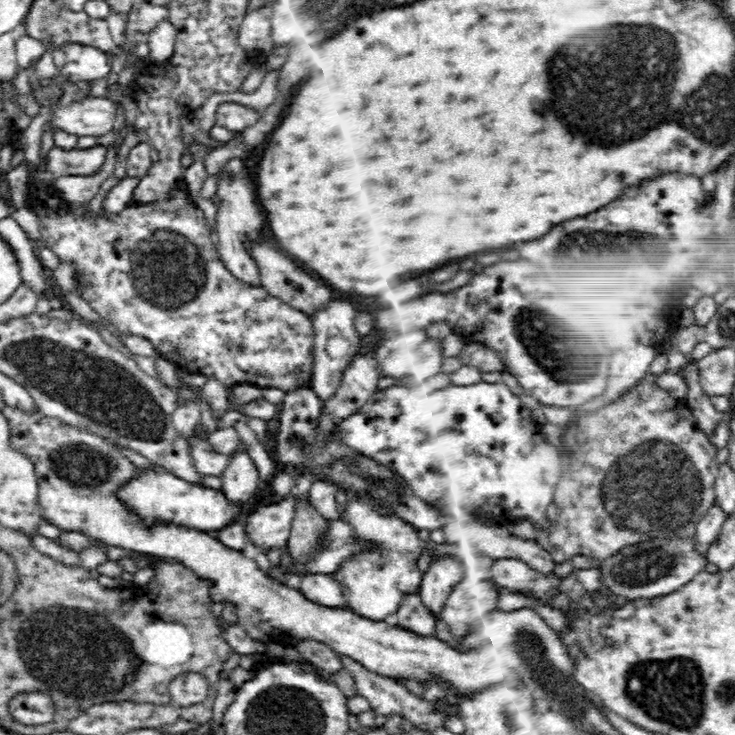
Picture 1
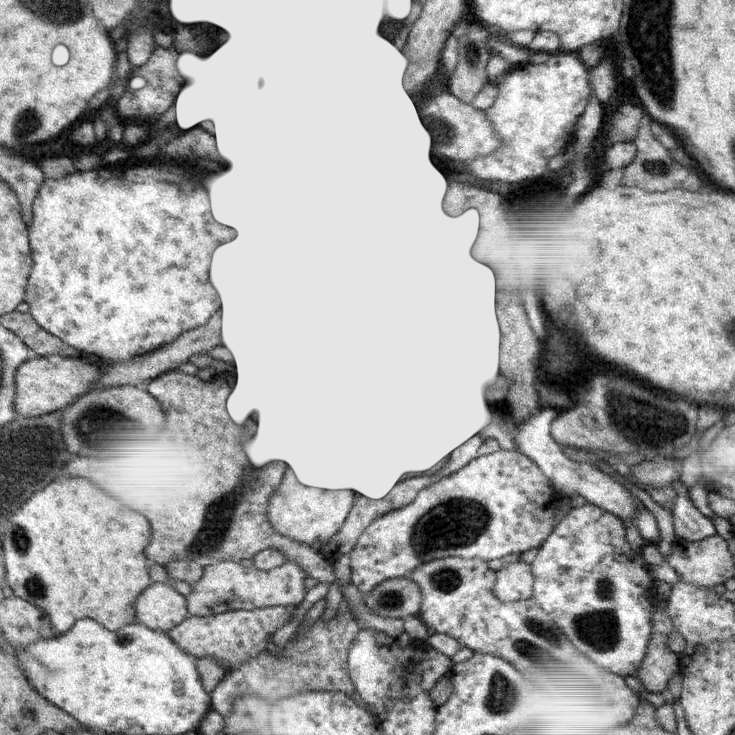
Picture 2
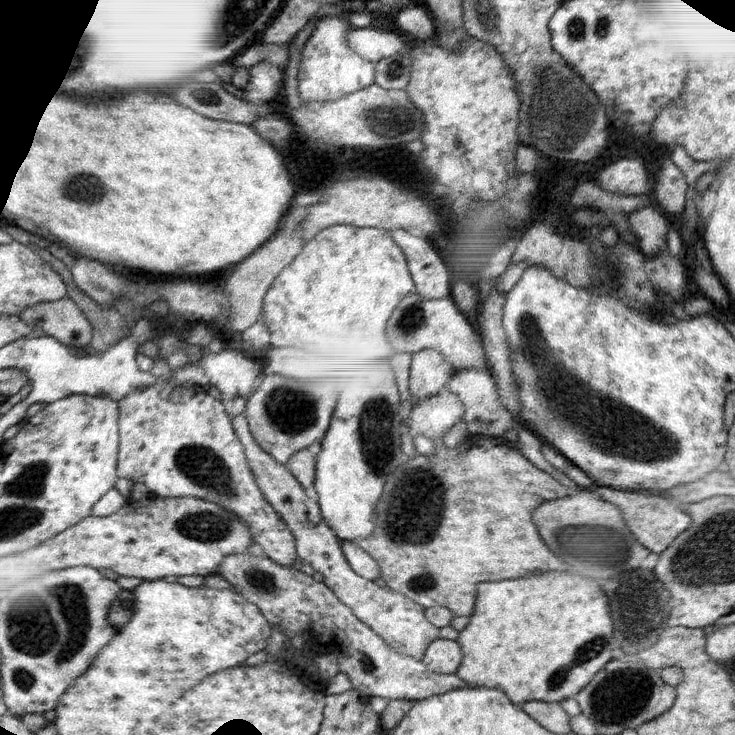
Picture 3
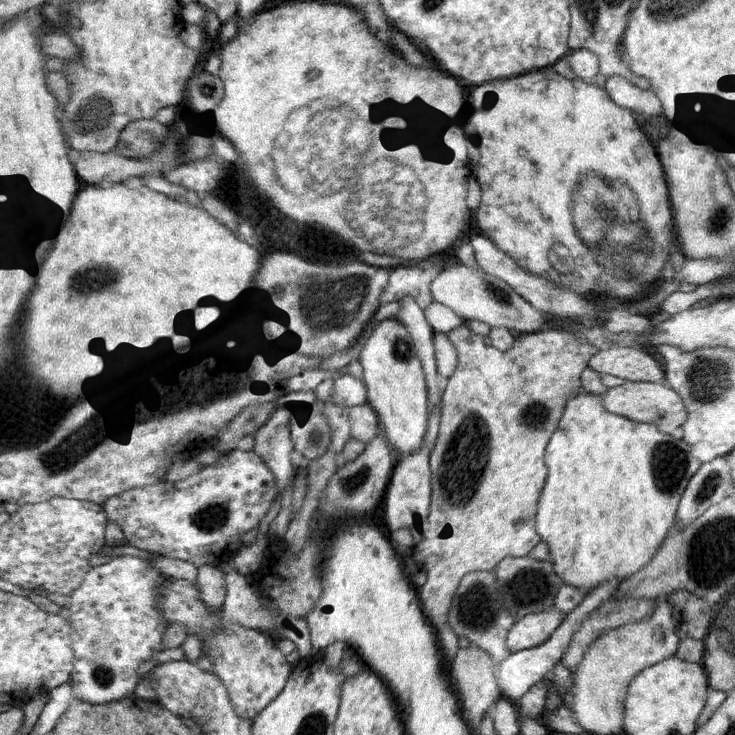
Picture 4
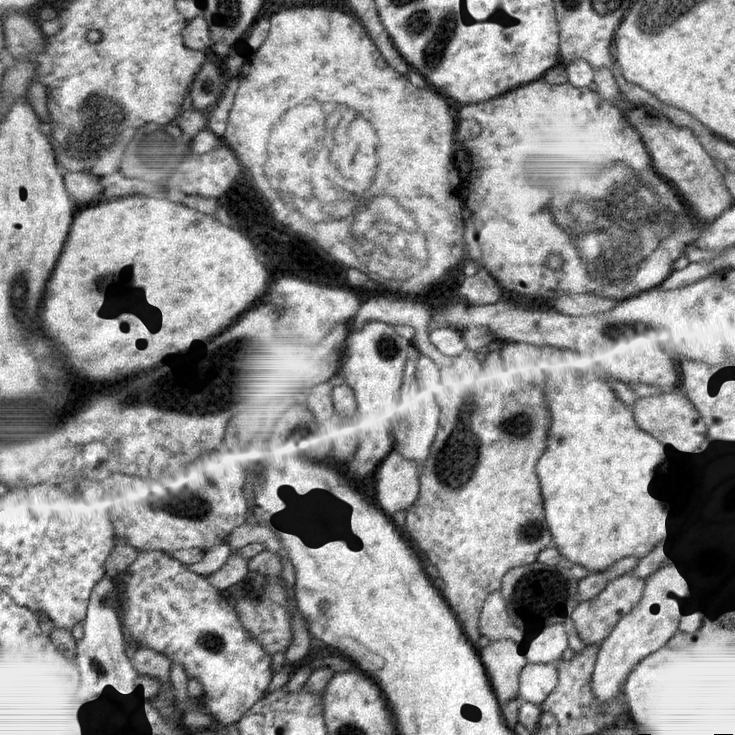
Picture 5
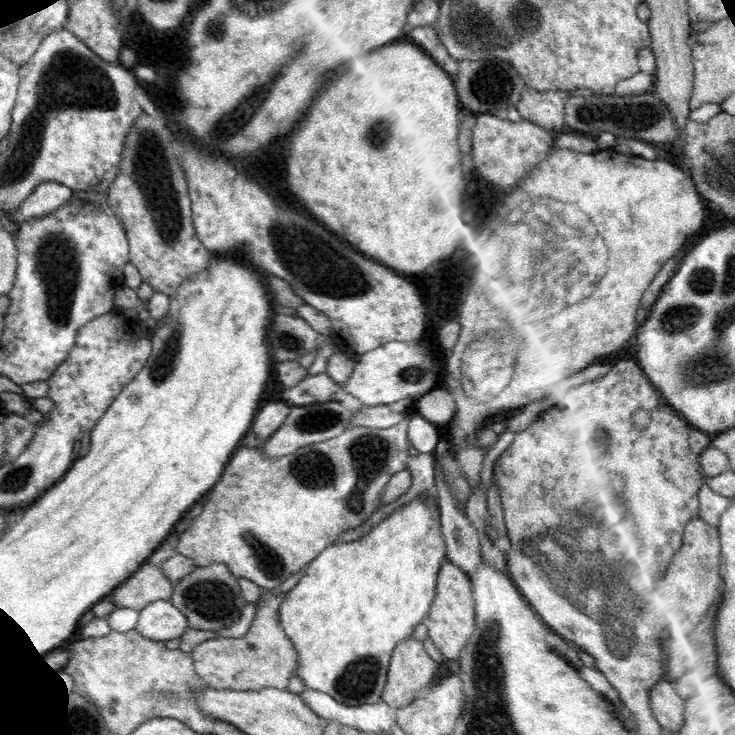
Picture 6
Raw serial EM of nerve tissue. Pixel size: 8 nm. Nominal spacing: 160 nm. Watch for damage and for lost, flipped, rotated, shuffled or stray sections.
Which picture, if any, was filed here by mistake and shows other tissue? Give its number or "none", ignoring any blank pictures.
1

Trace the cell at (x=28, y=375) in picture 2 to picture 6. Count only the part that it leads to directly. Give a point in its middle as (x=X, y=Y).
(x=452, y=617)

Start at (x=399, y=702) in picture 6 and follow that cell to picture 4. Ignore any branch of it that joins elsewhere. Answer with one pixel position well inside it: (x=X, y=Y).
(x=652, y=403)

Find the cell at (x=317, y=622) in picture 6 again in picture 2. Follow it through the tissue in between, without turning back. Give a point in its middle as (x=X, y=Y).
(x=73, y=551)

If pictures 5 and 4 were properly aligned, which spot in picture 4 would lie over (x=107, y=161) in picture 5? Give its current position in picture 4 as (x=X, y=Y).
(x=105, y=148)

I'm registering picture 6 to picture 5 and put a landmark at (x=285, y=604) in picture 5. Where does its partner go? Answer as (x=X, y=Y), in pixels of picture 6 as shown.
(x=116, y=382)

